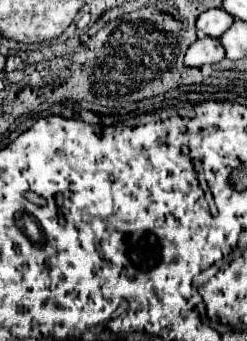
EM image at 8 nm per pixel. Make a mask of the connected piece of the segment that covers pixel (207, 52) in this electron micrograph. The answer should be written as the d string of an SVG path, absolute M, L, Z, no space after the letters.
M199 37L185 53L185 67L203 67L207 63L219 63L225 57L225 51L221 49L219 39L213 41L213 37Z

